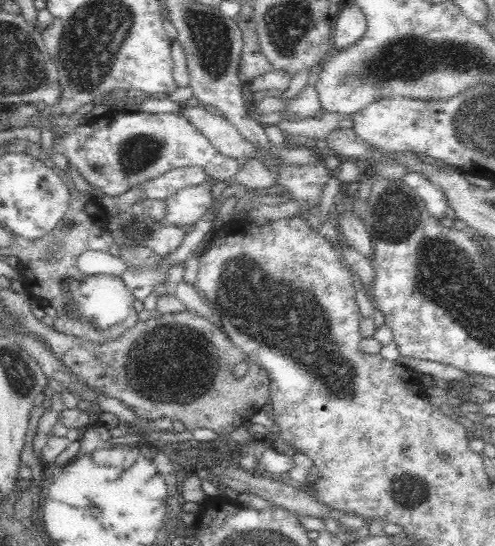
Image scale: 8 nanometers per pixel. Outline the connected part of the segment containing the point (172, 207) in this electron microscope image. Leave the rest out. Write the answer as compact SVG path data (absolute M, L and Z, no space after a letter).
M212 185L182 188L164 200L166 215L163 219L169 224L183 227L193 225L206 212L212 197Z

